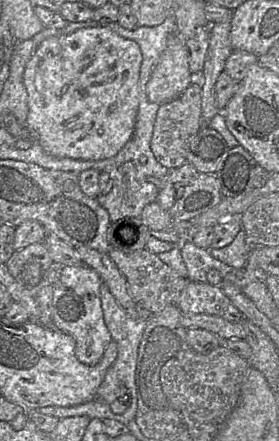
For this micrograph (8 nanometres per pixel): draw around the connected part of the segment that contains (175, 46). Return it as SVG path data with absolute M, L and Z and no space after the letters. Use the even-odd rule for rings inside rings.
M179 32L168 36L168 44L159 56L147 83L148 99L164 104L180 96L191 84L188 51Z

